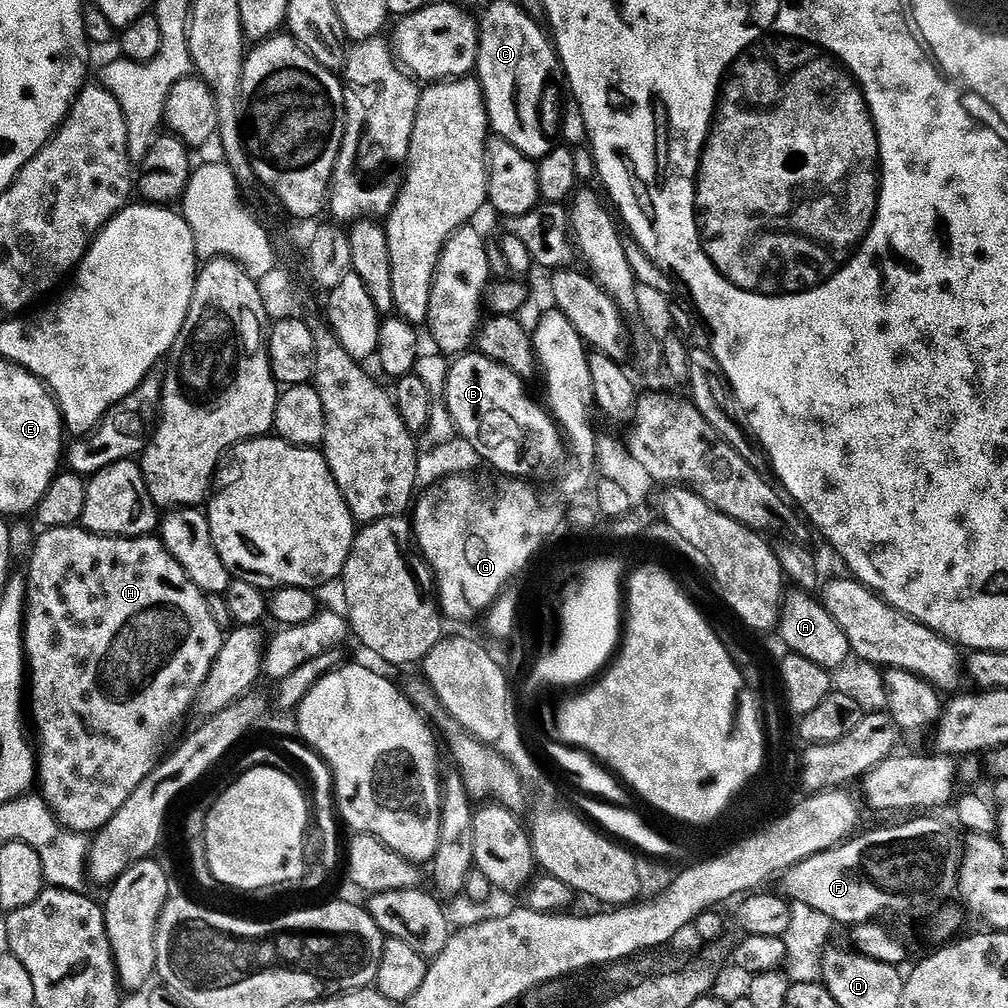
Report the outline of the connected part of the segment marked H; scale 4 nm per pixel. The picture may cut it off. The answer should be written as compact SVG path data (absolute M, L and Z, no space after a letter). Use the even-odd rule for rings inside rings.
M83 526L46 528L35 537L30 549L30 555L27 559L28 558L28 572L26 571L28 602L24 613L24 655L26 657L26 672L30 677L30 704L32 700L32 712L36 715L36 732L40 735L40 744L38 740L38 788L44 797L44 801L50 806L50 810L54 815L56 815L56 821L62 826L66 826L71 832L95 834L106 826L106 822L110 822L110 818L114 818L114 814L118 814L118 810L126 802L126 798L130 798L130 794L134 794L134 790L138 790L138 786L142 781L144 781L146 777L156 769L156 765L160 763L166 752L164 743L167 742L168 735L183 722L184 715L186 715L188 711L193 711L200 687L206 682L207 676L210 674L211 666L215 659L218 658L219 651L223 648L226 632L225 629L220 629L220 624L216 621L216 616L212 613L211 606L208 605L209 597L198 586L194 586L194 582L188 577L186 570L182 570L182 566L174 558L174 554L170 554L170 550L166 550L164 541L160 539L159 535L99 536L97 532L90 532Z

